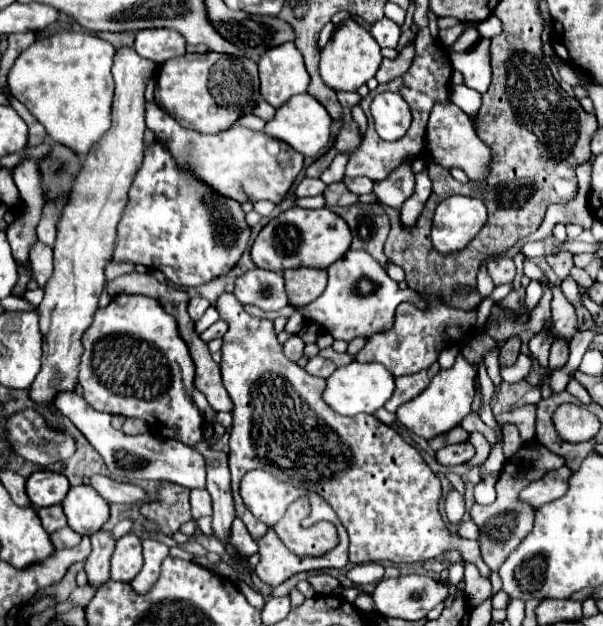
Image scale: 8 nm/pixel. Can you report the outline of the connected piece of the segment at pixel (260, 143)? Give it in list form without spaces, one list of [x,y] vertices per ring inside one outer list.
[[[146,102],[145,122],[156,138],[168,144],[180,164],[188,166],[194,176],[210,184],[214,190],[238,202],[270,200],[274,204],[280,204],[304,164],[304,156],[300,152],[296,152],[282,140],[266,136],[264,132],[232,126],[218,134],[198,134],[194,130],[178,126],[178,122],[174,122],[155,102]]]

